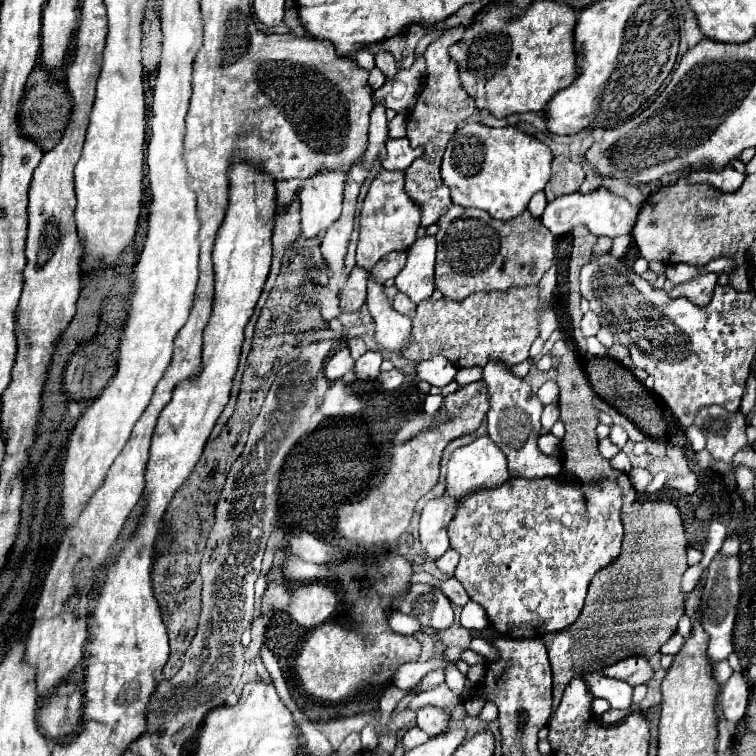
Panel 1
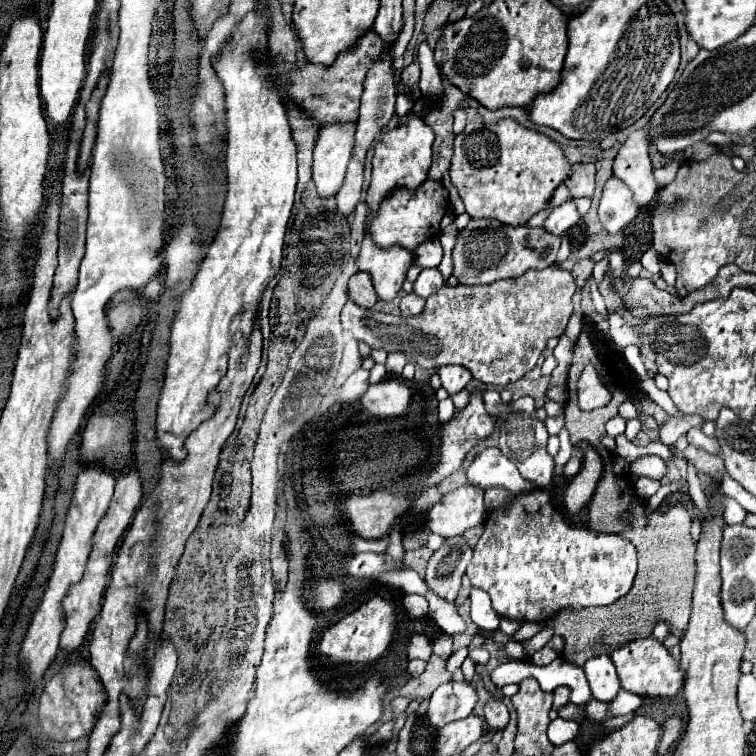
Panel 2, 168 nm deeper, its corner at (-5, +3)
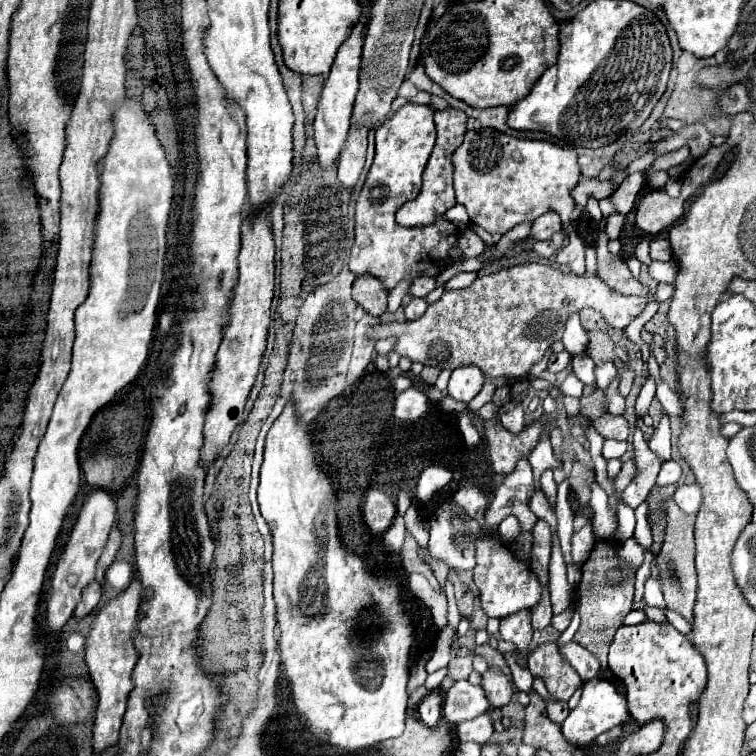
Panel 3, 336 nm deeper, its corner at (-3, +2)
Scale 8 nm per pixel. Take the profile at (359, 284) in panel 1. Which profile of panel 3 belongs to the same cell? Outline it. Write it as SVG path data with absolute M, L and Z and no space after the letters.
M357 276L353 282L353 300L371 316L381 316L387 310L387 290L373 276Z

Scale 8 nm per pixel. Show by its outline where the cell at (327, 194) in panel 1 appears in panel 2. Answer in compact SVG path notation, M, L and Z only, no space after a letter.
M333 121L319 131L313 151L313 179L321 199L331 199L343 185L353 151L355 123Z

